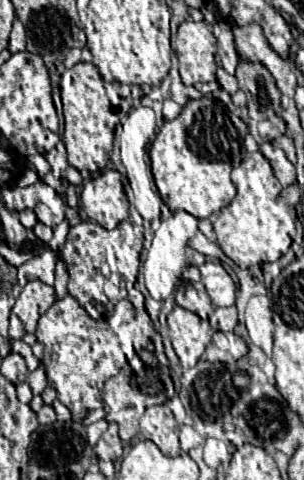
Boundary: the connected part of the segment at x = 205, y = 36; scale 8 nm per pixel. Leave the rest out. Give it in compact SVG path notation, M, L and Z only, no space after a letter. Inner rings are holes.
M183 21L177 31L175 53L179 59L179 73L185 85L207 83L215 79L217 39L213 25L203 21Z

